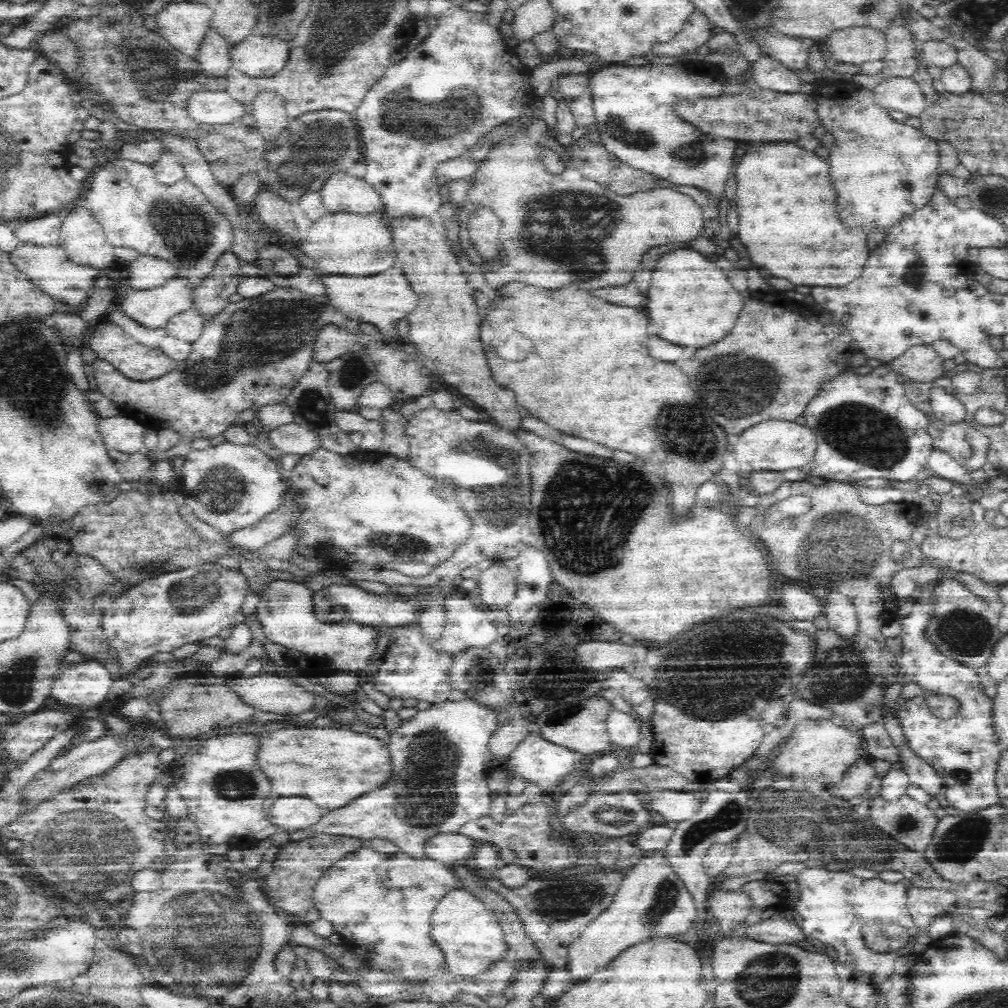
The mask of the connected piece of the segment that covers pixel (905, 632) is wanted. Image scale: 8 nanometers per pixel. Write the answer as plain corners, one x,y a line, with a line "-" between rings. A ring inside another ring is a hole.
932,583
925,586
924,592
918,596
918,606
914,604
910,614
902,617
901,633
902,650
898,654
898,675
906,674
908,681
918,681
927,696
951,696
958,701
958,714
952,718
942,719
932,712
928,707
928,699
924,696
908,699
905,703
898,706
896,712
897,721
905,738
905,746
911,750
919,759
927,762
940,776
944,786
946,798
950,803
949,806
956,808
959,812
981,812
996,807
999,804
998,790
995,783
995,774
998,759
1001,755
1000,737
994,727
994,701
980,684
980,676
976,670
969,670
969,666
964,666
951,658
946,658
939,654
933,646
923,636
923,628
931,616
931,598

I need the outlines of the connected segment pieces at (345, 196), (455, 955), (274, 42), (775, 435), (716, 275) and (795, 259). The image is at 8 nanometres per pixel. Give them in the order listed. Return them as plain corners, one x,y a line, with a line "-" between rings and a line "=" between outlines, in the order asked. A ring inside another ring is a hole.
338,171
319,190
325,212
330,214
350,212
350,214
381,214
382,199
380,193
364,178
=
460,885
436,904
430,916
430,938
442,950
448,970
458,976
476,976
497,960
509,957
499,920
480,897
=
255,32
229,49
231,66
252,78
278,74
289,55
287,41
=
774,419
760,422
739,434
731,450
734,453
734,461
744,474
760,471
782,473
790,468
801,469
808,462
812,462
817,452
817,441
810,427
795,421
=
676,250
656,264
646,294
646,312
660,338
692,348
714,344
730,332
738,310
742,310
740,294
730,286
722,270
702,254
694,250
=
784,140
784,141
764,141
760,143
750,144
750,148
744,152
744,155
738,160
736,168
734,168
734,178
736,178
736,212
738,212
739,232
736,236
740,236
740,242
746,246
750,258
754,264
760,264
764,266
766,270
772,272
772,276
776,278
786,278
790,280
792,284
798,284
798,286
846,286
846,282
852,282
854,278
860,276
860,272
863,271
864,265
868,260
868,234
866,234
866,228
864,226
858,226
858,228
846,228
842,224
842,220
838,218
836,214
836,198
834,198
834,189
828,176
828,160
816,156
813,150
804,149
802,145
798,145
796,141

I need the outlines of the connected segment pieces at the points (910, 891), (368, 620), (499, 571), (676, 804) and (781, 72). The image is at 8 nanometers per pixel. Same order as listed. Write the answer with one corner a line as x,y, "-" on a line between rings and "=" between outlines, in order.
912,885
907,889
907,907
914,919
914,924
928,935
931,918
945,912
945,908
954,903
956,893
930,887
=
330,584
322,590
314,590
312,603
316,618
320,622
357,622
366,626
386,626
386,628
397,628
400,626
410,625
417,622
422,614
419,613
418,607
406,603
405,600
386,600
382,594
378,592
370,592
361,587
352,586
352,584
=
491,562
478,576
482,604
494,610
504,610
516,596
516,578
516,571
508,569
501,562
=
656,790
644,792
642,800
648,810
662,814
670,822
678,823
690,820
703,803
702,800
694,798
692,793
656,792
=
765,55
758,62
752,63
752,78
754,87
774,92
802,94
804,86
796,72
788,70
781,62

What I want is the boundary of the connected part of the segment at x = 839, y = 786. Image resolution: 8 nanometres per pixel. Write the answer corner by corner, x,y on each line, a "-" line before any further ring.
862,755
843,772
839,781
828,784
825,790
830,796
842,798
842,800
851,800
867,792
875,776
875,768

